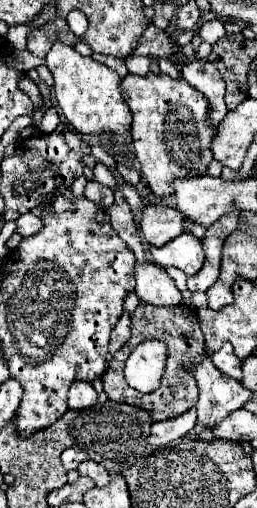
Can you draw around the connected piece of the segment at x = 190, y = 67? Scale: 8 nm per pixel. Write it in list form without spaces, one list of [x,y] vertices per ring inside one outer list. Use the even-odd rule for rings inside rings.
[[[192,60],[182,68],[182,78],[208,98],[208,126],[218,128],[228,108],[224,104],[226,84],[214,64],[208,60]]]

